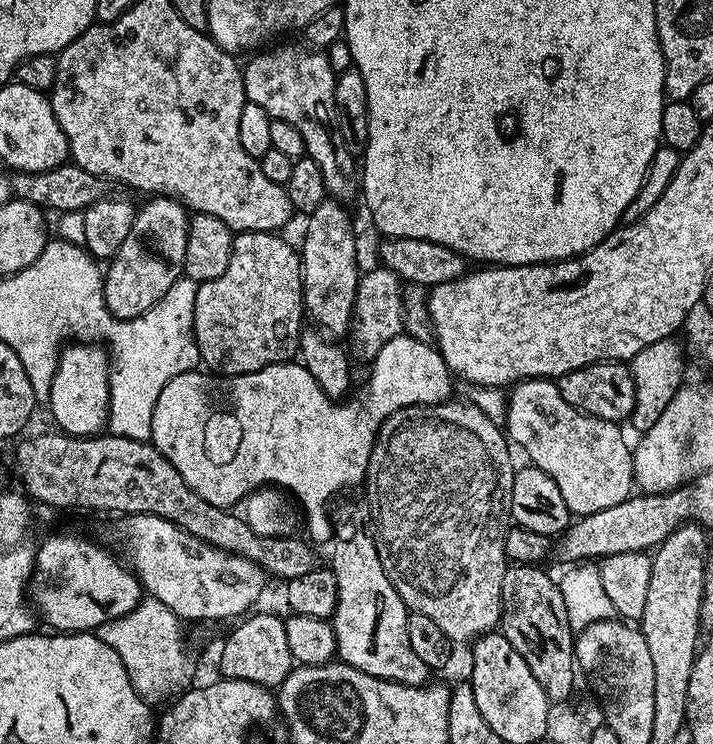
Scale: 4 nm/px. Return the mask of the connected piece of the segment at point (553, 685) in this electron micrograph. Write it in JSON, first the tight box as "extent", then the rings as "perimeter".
{"extent":[499,564,578,702],"perimeter":[[[512,564],[502,578],[499,631],[526,658],[530,674],[538,678],[538,686],[549,702],[567,701],[578,677],[576,645],[570,618],[566,618],[566,602],[562,602],[559,583],[534,564]]]}

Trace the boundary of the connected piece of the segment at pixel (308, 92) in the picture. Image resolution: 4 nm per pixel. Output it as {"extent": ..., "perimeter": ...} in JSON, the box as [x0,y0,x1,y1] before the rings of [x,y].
{"extent":[242,44,358,202],"perimeter":[[[280,44],[269,52],[257,51],[251,57],[253,60],[242,68],[244,95],[247,102],[266,110],[271,119],[290,122],[290,126],[302,134],[305,153],[318,162],[328,196],[333,200],[349,202],[358,196],[358,160],[349,150],[338,126],[334,102],[337,73],[330,66],[327,51],[300,44]]]}

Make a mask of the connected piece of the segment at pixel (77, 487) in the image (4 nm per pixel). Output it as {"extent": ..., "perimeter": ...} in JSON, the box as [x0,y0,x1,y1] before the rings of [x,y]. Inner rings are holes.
{"extent":[16,432,318,582],"perimeter":[[[48,432],[45,436],[21,439],[16,448],[16,472],[24,483],[23,491],[33,501],[41,500],[52,508],[89,508],[92,512],[116,512],[130,516],[154,514],[158,518],[166,518],[174,522],[174,526],[186,530],[186,534],[194,534],[194,538],[202,538],[202,542],[218,550],[226,550],[254,562],[269,577],[277,576],[281,582],[310,574],[310,570],[318,567],[317,549],[307,539],[259,536],[250,530],[243,516],[206,502],[202,494],[194,494],[194,490],[186,486],[186,478],[174,470],[172,463],[156,449],[155,444],[103,435],[84,436],[79,440],[76,436]]]}

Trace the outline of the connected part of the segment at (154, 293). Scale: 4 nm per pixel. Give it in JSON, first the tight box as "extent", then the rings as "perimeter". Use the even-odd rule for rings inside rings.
{"extent":[104,195,189,320],"perimeter":[[[153,195],[145,200],[148,201],[144,205],[139,205],[134,226],[130,226],[130,234],[126,234],[126,242],[118,246],[118,254],[114,254],[111,260],[107,261],[104,272],[104,305],[118,320],[133,320],[146,314],[146,310],[150,310],[150,306],[154,306],[154,302],[163,298],[166,290],[170,290],[170,286],[174,286],[174,282],[184,276],[189,209],[171,196]]]}

